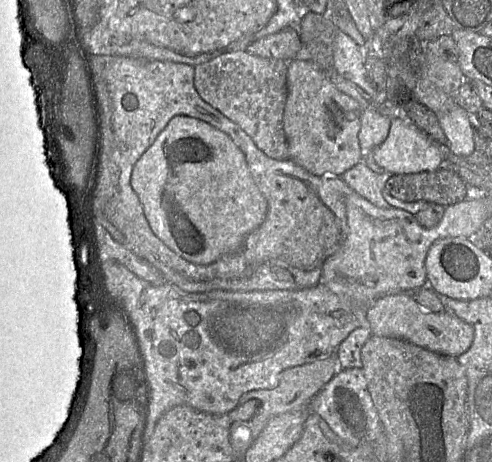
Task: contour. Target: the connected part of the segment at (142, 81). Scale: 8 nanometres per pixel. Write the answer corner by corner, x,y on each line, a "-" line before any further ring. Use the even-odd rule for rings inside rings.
86,55
93,88
98,120
98,150
96,179
93,192
93,210
111,236
155,266
167,283
186,292
254,290
302,290
320,282
325,252
336,244
342,244
349,232
346,198
356,192
341,176
317,176
290,159
276,160
262,152
251,137
235,122
205,102
194,86
195,67
167,61
145,60
118,55
-
175,116
188,116
201,120
227,134
245,155
250,173
267,200
268,210
263,223
247,236
242,247
208,265
186,260
171,250
152,230
139,196
131,184
132,171
154,143
158,135

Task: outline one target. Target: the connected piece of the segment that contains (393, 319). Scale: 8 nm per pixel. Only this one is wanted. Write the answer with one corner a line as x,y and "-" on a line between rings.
392,293
378,298
367,310
367,326
377,336
400,338
432,352
458,357
466,352
473,343
474,328
451,311
440,313
429,312
419,305
413,294

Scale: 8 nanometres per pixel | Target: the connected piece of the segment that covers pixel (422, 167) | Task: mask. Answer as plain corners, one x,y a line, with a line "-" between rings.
401,114
391,119
389,134
386,140
371,151
375,162
388,174
400,175
435,171
443,167
443,153
437,142
434,142
423,131
418,129

